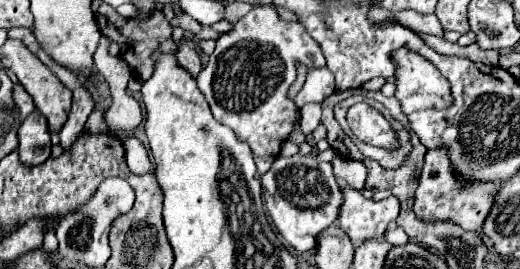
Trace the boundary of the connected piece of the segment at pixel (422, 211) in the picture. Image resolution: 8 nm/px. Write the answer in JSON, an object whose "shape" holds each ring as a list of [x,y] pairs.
{"shape":[[[434,148],[426,152],[424,166],[418,178],[416,188],[416,216],[426,222],[444,222],[452,220],[460,228],[468,232],[478,232],[486,222],[486,216],[492,210],[496,192],[500,192],[504,182],[478,182],[478,180],[464,180],[460,178],[454,168],[446,148]]]}

